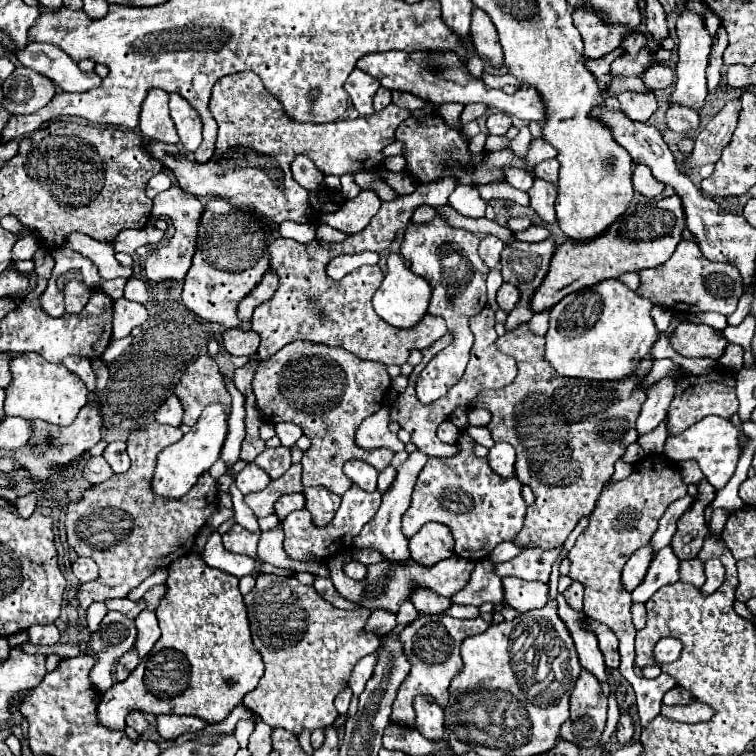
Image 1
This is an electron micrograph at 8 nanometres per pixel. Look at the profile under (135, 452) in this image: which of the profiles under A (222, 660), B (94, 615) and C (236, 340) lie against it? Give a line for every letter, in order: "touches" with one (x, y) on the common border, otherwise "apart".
A: touches (178, 557)
B: touches (94, 603)
C: apart

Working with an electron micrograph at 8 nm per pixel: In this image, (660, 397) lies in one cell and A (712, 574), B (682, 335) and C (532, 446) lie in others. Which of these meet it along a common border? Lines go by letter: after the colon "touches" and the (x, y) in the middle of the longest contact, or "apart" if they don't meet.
A: apart
B: apart
C: touches (640, 411)

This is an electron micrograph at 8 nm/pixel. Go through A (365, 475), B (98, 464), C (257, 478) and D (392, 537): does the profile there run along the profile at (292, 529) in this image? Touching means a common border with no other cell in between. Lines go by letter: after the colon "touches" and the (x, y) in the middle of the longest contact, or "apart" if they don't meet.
A: touches (363, 488)
B: apart
C: apart
D: touches (366, 523)

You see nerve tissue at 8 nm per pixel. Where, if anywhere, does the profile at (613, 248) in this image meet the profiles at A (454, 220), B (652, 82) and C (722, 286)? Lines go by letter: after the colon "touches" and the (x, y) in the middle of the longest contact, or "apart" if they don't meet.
A: touches (540, 283)
B: apart
C: touches (665, 260)

